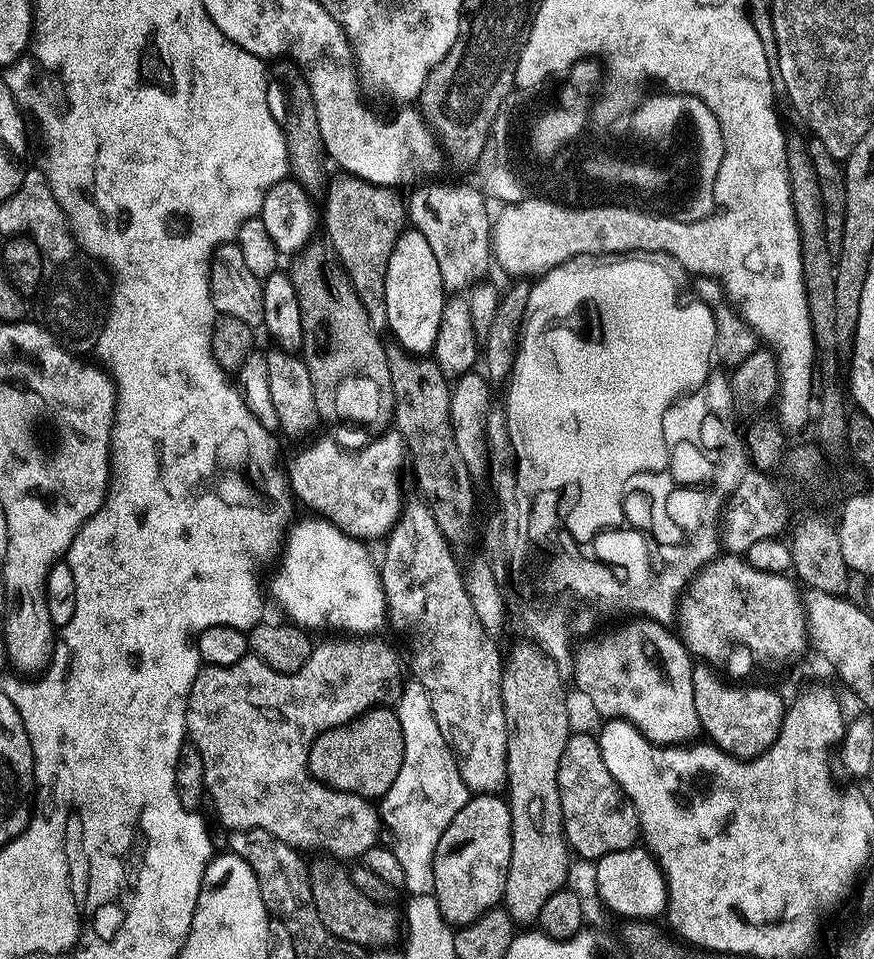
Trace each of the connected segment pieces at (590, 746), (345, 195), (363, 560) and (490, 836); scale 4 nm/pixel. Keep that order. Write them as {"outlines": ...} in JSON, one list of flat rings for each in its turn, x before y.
{"outlines":[[[576,730,569,736,558,766,558,790,562,802,564,837,575,855,577,852,582,859,595,862,606,854,637,847,642,833,636,807,620,789,614,774,606,770,599,739,593,733,591,736,588,732]],[[338,174,334,180,327,181,328,197,322,200,322,232,328,235,332,248,336,251,335,259,343,268,348,281,352,283,360,300,368,321,376,330,387,329,386,318,386,266,390,262,390,254,398,242,401,232,406,228,406,204,400,198,396,188,384,188,381,184,371,184,357,176]],[[323,518,312,520,297,519,287,529,288,541,280,556,280,565,272,576,272,596,276,604,285,612,287,619,298,628,333,628,340,632,357,632,357,637,368,638,386,624,388,617,388,598,380,581,377,561,372,561,368,553,369,545,355,536,348,535,338,526]],[[496,794,473,795,446,827,433,858,434,895,449,924,474,922,474,918,503,901,511,845,507,799]]]}

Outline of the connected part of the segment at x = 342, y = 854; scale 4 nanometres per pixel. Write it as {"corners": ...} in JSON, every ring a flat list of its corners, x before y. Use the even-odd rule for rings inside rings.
{"corners":[[368,638,363,642,356,642,360,644,320,644,317,643,315,647,312,649,312,653,310,654,310,658,306,662,306,666,302,666,302,670,298,670,297,672,276,672,270,666,266,666,263,662,258,659,257,656,253,656,251,654,244,656,238,662,234,662,234,666,204,666,201,667,200,672,194,678,194,686,190,690,190,694,188,695,188,705,186,706,186,710,184,713,186,714,186,736,187,739,191,742,192,745,198,750,198,754,202,754,202,766,204,767,204,786,206,789,207,799,212,800,212,804,216,807,216,816,221,820,222,823,225,824,225,829,231,830,233,832,237,832,238,830,250,830,251,828,261,828,262,830,266,830,270,833,274,838,278,838,282,842,286,842,287,844,291,844,293,848,297,850,305,850,304,848,320,848,316,850,323,850,325,853,331,854,345,862,352,862,352,859,363,857,363,854,366,850,370,850,371,848,377,847,378,840,376,840,376,835,381,834,382,832,382,823,381,819,378,815,377,809,374,807,373,801,366,800,362,796,355,796,354,794,350,794,349,792,340,792,337,788,329,788,328,785,323,784,320,780,315,780,313,778,311,772,308,771,308,755,310,754,310,746,312,743,316,741,316,737,320,735,321,731,325,728,333,728,334,726,338,726,339,724,345,724,347,720,353,720,354,717,360,716,362,713,368,711,370,708,374,708,380,705,388,706,393,703,400,694,402,687,402,679,400,680,400,664,396,661,396,656,391,652,390,649,387,648,386,645,376,641,376,638]]}

